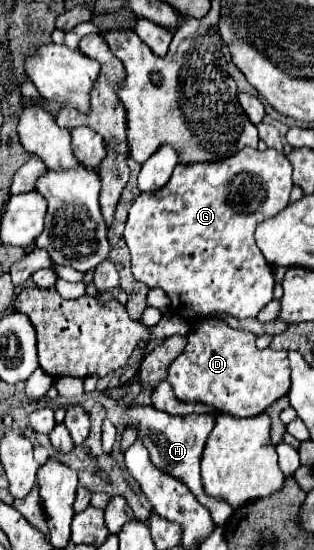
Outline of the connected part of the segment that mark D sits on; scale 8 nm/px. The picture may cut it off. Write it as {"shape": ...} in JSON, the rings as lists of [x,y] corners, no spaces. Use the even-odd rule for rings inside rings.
{"shape":[[[223,319],[199,321],[189,335],[185,351],[171,363],[167,375],[181,401],[205,403],[233,417],[255,417],[289,393],[287,351],[257,349],[253,333],[231,329]]]}

